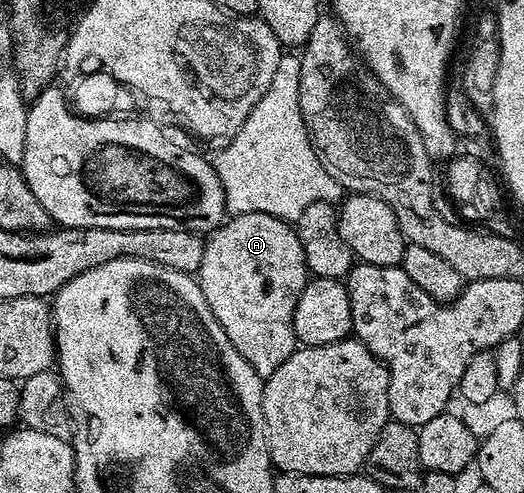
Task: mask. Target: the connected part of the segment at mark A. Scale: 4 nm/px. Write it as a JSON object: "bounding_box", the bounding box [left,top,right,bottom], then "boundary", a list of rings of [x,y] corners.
{"bounding_box":[195,214,311,377],"boundary":[[[271,214],[230,215],[205,240],[203,262],[195,276],[203,290],[203,298],[207,298],[207,306],[211,306],[211,314],[215,314],[227,338],[231,338],[231,346],[235,346],[235,350],[247,358],[249,365],[261,377],[275,374],[275,370],[279,370],[279,366],[283,366],[283,362],[287,362],[287,358],[297,351],[299,345],[293,325],[295,306],[311,273],[305,265],[297,229],[290,221],[280,220]]]}

